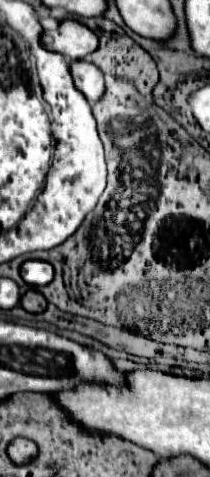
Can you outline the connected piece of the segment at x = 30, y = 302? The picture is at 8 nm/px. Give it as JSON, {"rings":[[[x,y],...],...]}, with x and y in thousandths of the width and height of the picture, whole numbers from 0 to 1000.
{"rings":[[[143,606],[143,610],[124,610],[124,614],[105,618],[95,639],[105,639],[124,652],[143,652],[143,656],[200,656],[200,652],[219,648],[229,631],[200,623],[200,614]]]}

